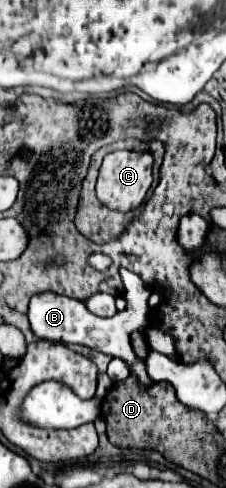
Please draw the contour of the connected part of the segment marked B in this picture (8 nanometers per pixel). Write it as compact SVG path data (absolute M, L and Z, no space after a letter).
M121 270L121 280L125 286L123 298L127 300L127 308L123 312L117 312L111 318L101 318L95 316L91 312L87 312L85 304L69 298L69 296L59 296L55 292L41 292L41 294L33 294L29 298L29 322L31 322L31 330L35 332L35 336L43 338L43 340L51 340L51 342L63 342L63 344L83 344L89 346L93 350L99 350L103 354L121 358L129 364L129 368L139 376L139 382L149 386L153 380L147 376L145 370L145 362L137 360L131 342L129 342L129 334L133 330L143 330L149 324L149 296L151 296L151 286L147 286L135 272L131 270Z

